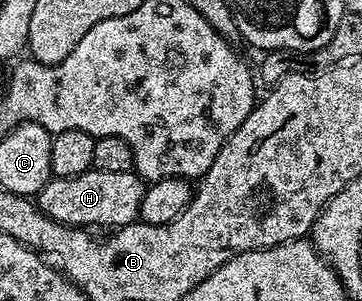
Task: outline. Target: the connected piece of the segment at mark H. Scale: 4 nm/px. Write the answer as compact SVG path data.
M91 168L89 172L76 174L76 178L54 176L38 191L36 203L48 218L72 228L89 229L94 226L90 224L103 224L106 230L117 230L139 219L138 211L147 187L147 181L133 170L115 174Z

